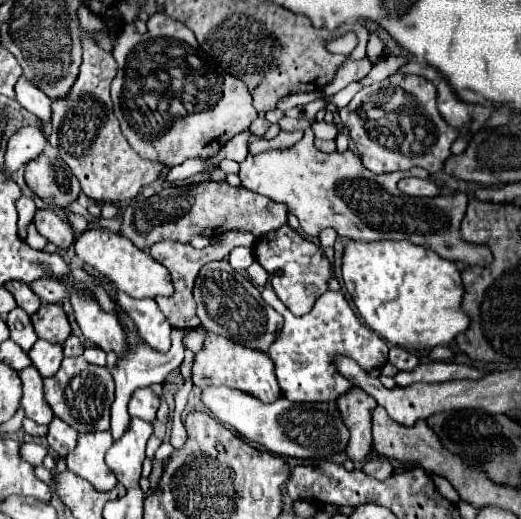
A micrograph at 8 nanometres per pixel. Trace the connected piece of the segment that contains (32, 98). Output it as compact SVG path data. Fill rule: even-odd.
M20 77L20 81L16 83L16 99L24 109L34 113L44 125L50 123L50 119L52 119L52 107L50 107L52 101L42 91L32 87L32 83L28 83L24 77Z

